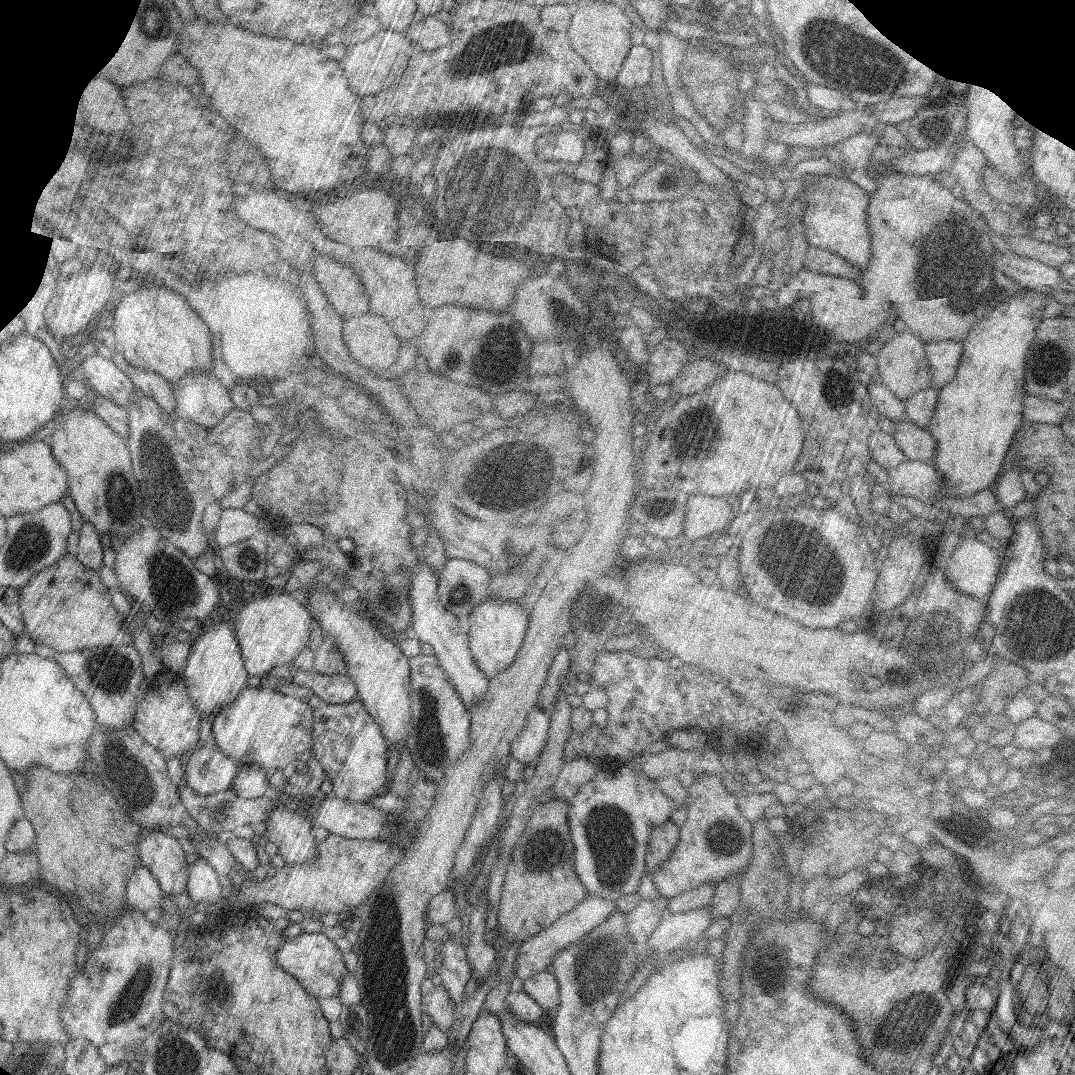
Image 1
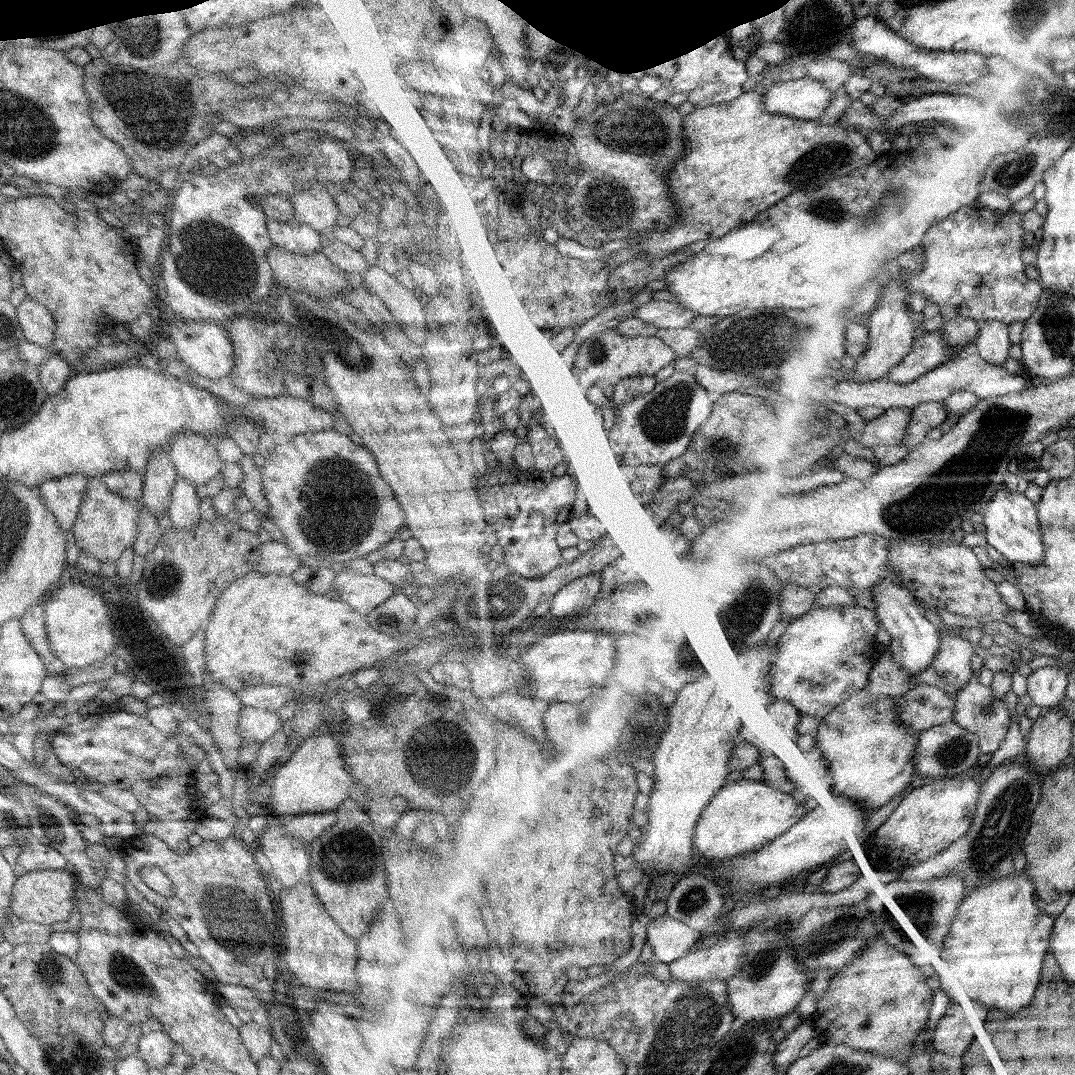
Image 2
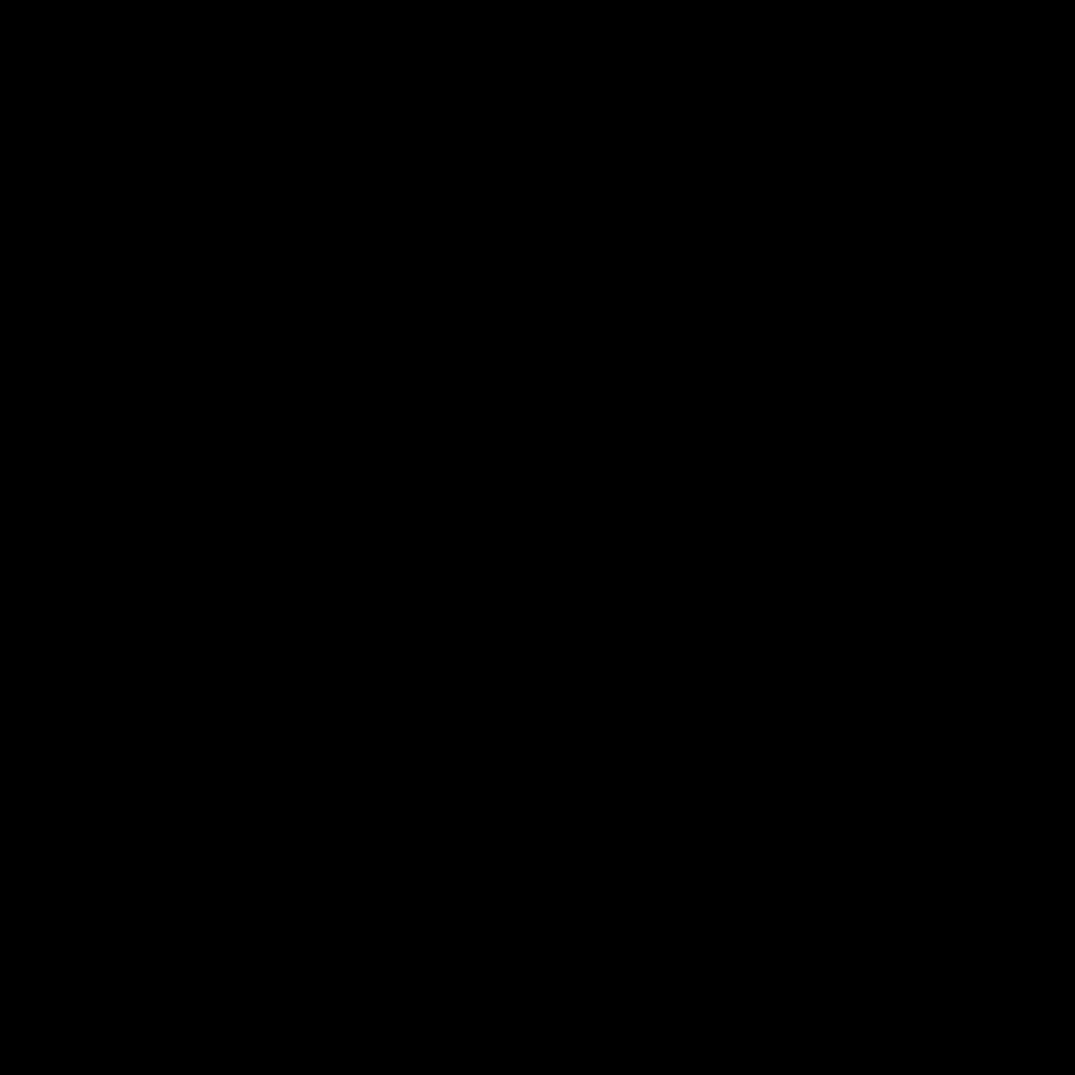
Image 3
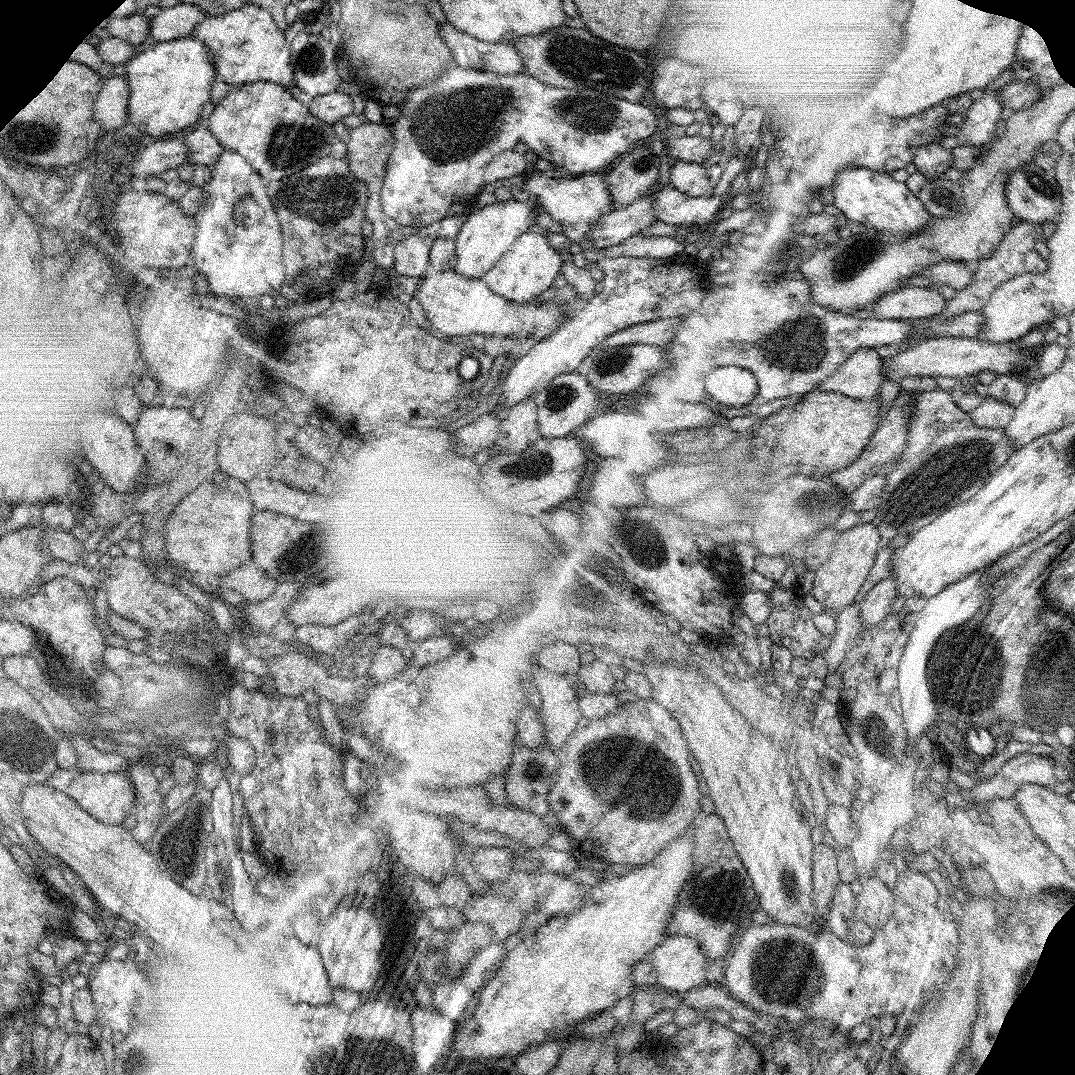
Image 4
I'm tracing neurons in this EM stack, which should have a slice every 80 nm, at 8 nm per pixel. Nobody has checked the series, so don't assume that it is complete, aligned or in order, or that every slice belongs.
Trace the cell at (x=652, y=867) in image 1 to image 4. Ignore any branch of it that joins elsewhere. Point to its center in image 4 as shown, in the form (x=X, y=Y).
(x=818, y=550)

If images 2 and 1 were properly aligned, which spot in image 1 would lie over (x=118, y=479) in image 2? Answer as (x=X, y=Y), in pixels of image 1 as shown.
(x=926, y=398)

